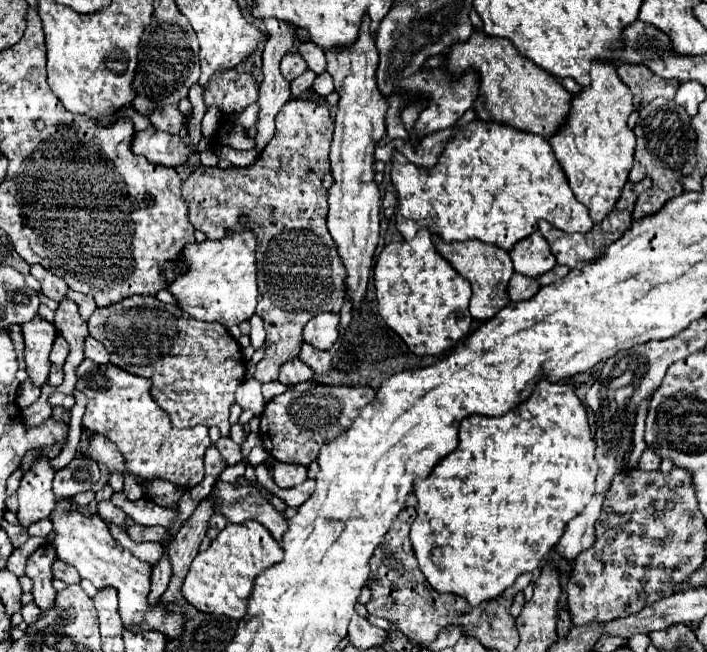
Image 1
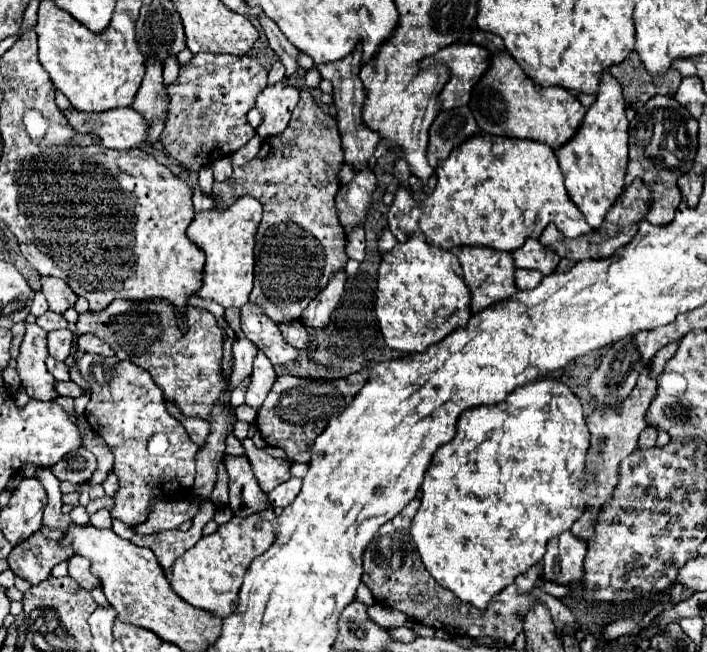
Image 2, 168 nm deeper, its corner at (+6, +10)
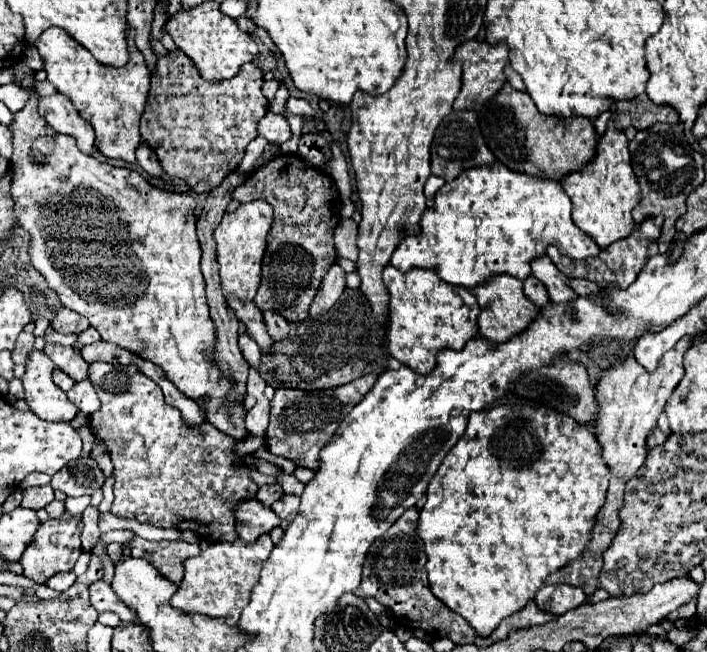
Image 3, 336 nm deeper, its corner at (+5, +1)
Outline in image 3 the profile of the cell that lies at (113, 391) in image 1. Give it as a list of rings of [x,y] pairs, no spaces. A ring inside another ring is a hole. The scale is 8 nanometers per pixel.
[[[91,363],[89,365],[89,381],[95,385],[95,391],[101,399],[101,409],[95,411],[91,415],[91,429],[95,433],[95,437],[101,437],[107,447],[109,447],[109,453],[111,453],[111,459],[113,459],[113,465],[115,465],[115,501],[113,501],[113,507],[111,507],[111,513],[117,515],[117,517],[127,517],[127,519],[135,519],[139,523],[151,523],[155,527],[175,527],[175,529],[181,529],[181,531],[193,531],[197,533],[199,537],[205,537],[209,541],[237,541],[237,531],[235,531],[235,525],[237,525],[237,519],[235,519],[235,507],[237,507],[237,501],[245,501],[249,497],[255,497],[257,493],[257,485],[255,481],[249,477],[249,473],[243,469],[243,461],[241,457],[235,453],[235,439],[221,433],[219,429],[215,429],[211,423],[203,423],[203,425],[187,425],[181,417],[181,411],[177,407],[171,407],[165,403],[163,399],[163,393],[161,393],[161,387],[157,383],[153,383],[149,377],[145,377],[143,373],[139,371],[129,371],[127,367],[123,365],[109,365],[109,363]]]

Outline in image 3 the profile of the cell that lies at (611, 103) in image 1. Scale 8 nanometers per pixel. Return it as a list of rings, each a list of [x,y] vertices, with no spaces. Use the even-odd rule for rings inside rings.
[[[609,121],[605,135],[599,139],[597,157],[583,171],[561,179],[561,185],[573,203],[573,223],[583,229],[601,249],[625,239],[635,229],[631,211],[639,203],[641,187],[631,167],[627,137],[623,131],[615,129],[613,121]]]

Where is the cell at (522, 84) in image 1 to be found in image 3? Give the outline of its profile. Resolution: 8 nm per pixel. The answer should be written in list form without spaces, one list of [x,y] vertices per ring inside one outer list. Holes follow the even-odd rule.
[[[509,83],[481,107],[479,125],[489,149],[499,163],[533,177],[559,181],[573,171],[585,169],[585,165],[593,161],[597,153],[599,137],[591,119],[545,117],[537,111],[529,93],[515,91]]]

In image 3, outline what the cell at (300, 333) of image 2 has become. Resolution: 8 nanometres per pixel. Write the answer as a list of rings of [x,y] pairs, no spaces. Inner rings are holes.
[[[263,311],[263,319],[265,319],[265,325],[267,325],[267,331],[271,333],[273,339],[283,339],[283,335],[289,333],[289,323],[277,315],[277,313],[269,313],[269,311]]]

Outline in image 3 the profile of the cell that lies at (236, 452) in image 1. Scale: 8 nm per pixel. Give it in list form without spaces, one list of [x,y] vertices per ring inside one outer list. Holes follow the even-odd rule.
[[[257,499],[237,505],[237,533],[243,541],[253,543],[257,537],[271,533],[273,527],[279,527],[279,523],[281,519],[275,517],[275,513]]]

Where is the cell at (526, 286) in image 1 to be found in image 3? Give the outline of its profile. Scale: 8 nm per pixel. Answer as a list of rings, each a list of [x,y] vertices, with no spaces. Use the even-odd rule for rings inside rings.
[[[533,275],[523,281],[523,291],[533,303],[537,303],[541,307],[545,307],[549,303],[549,295],[547,295],[545,285],[541,285],[541,281],[537,281]]]

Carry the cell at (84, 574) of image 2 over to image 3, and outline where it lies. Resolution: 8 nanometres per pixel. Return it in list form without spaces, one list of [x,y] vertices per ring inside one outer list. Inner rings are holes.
[[[95,581],[89,587],[89,591],[91,591],[91,605],[97,609],[97,613],[113,611],[119,615],[119,619],[123,623],[135,623],[133,613],[129,613],[129,609],[125,609],[125,605],[121,605],[121,599],[113,593],[113,589],[107,581]]]

